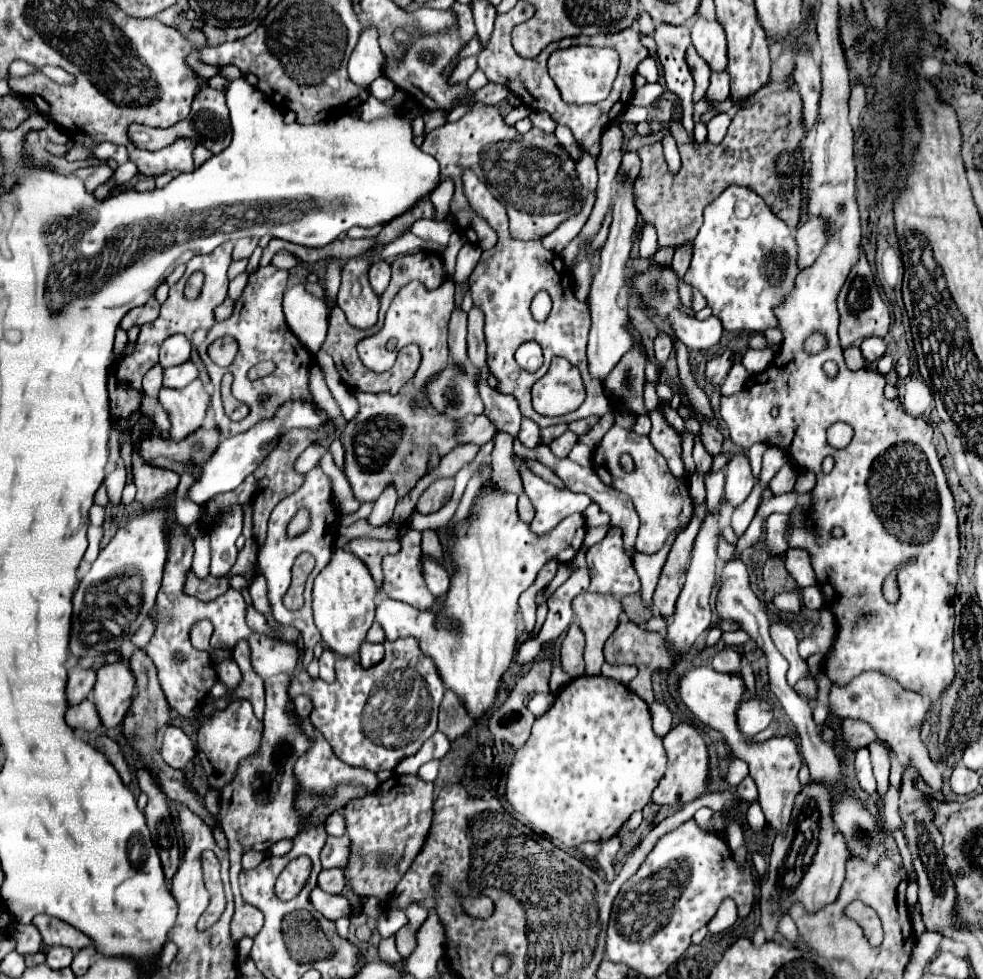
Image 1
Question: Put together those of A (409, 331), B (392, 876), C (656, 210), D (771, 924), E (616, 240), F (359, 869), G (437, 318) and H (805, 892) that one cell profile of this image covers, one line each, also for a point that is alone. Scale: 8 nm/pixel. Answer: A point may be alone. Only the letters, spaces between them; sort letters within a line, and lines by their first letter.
A G
B F
C
D H
E

